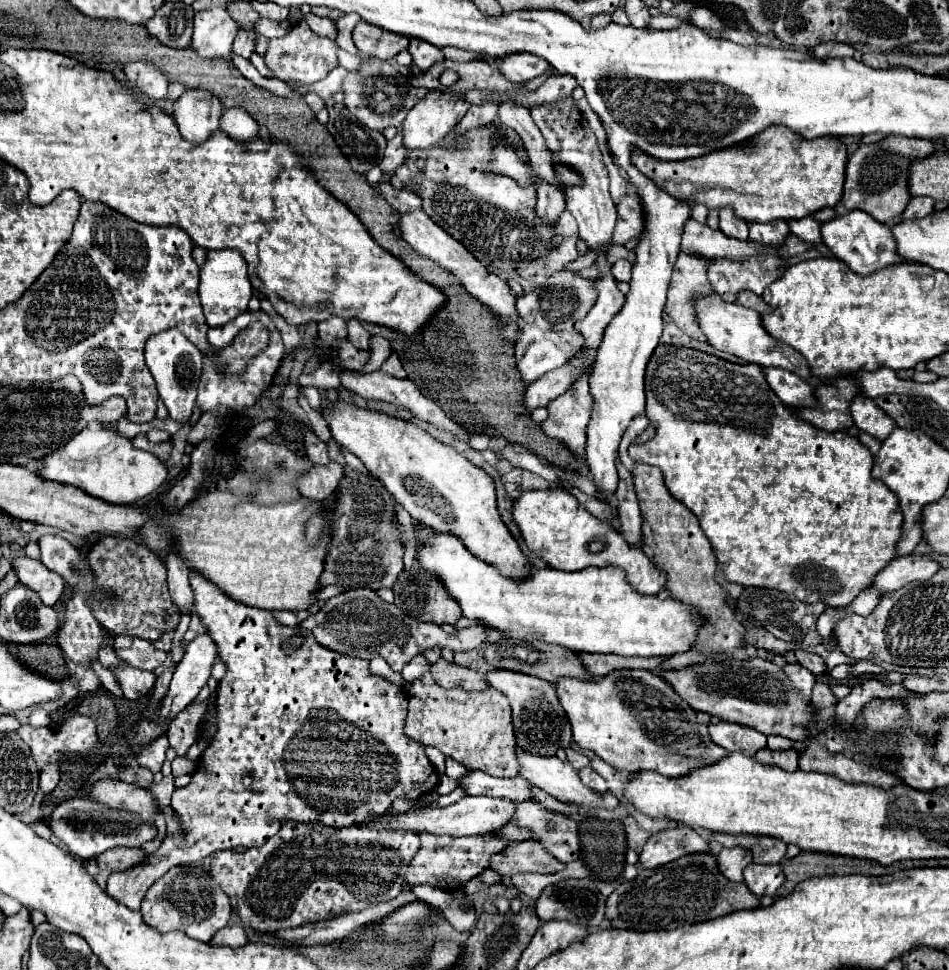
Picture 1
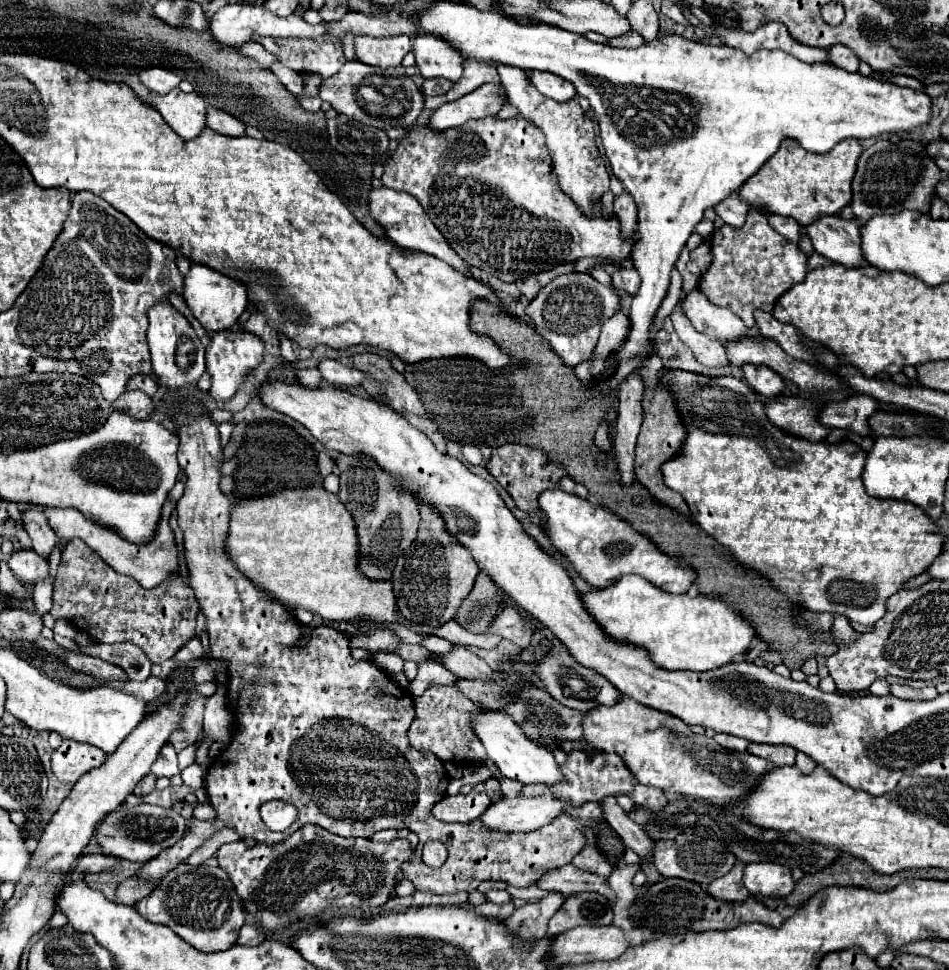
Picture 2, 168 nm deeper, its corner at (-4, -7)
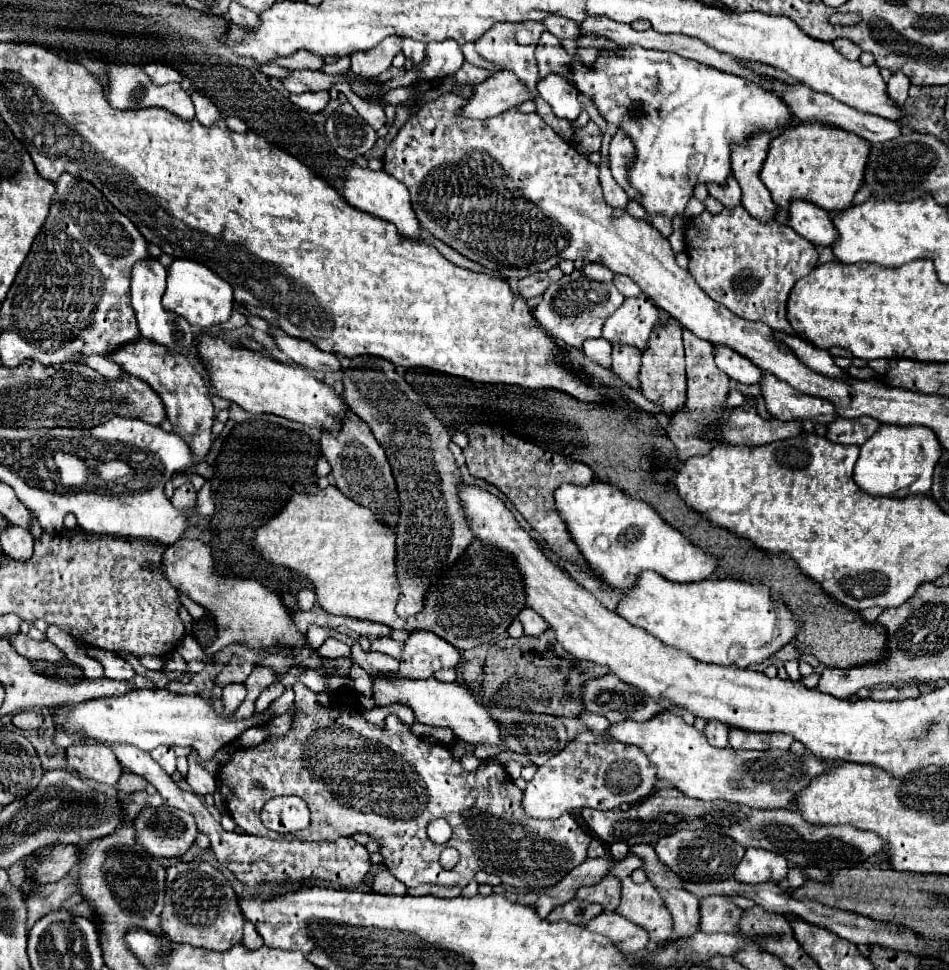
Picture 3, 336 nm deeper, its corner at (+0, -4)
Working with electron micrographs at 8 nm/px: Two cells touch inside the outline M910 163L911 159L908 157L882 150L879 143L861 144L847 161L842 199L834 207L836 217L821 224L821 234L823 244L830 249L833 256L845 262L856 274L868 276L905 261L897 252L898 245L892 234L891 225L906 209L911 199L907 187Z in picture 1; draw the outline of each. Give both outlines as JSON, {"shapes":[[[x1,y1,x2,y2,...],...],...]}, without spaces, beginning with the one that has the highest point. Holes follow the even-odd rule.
{"shapes":[[[879,143,861,144,847,161,842,199,834,207,836,217,859,209,878,222,893,225,911,199,907,187,910,163,908,157,882,150]],[[852,210,821,224,821,234,823,244,830,249,833,256,845,262,850,270,861,276,874,274,878,270,905,261,904,257,897,252,898,245,892,234,891,225,878,222,863,210]]]}

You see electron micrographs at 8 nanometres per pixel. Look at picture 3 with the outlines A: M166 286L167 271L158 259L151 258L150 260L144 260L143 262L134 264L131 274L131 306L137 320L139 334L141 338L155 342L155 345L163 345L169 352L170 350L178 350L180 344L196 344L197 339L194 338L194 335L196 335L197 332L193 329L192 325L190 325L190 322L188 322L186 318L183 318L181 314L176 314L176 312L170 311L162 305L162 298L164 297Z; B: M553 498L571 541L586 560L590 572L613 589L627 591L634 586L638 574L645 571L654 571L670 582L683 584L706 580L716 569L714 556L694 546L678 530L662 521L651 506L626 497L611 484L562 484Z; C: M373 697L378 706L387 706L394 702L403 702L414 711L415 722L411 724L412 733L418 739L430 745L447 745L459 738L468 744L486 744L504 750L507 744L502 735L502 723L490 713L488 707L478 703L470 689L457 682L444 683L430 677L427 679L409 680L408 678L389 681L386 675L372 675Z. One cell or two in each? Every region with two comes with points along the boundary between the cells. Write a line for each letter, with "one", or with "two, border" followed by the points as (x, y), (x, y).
A: one
B: one
C: two, border (415, 721), (429, 725), (446, 726), (457, 737)

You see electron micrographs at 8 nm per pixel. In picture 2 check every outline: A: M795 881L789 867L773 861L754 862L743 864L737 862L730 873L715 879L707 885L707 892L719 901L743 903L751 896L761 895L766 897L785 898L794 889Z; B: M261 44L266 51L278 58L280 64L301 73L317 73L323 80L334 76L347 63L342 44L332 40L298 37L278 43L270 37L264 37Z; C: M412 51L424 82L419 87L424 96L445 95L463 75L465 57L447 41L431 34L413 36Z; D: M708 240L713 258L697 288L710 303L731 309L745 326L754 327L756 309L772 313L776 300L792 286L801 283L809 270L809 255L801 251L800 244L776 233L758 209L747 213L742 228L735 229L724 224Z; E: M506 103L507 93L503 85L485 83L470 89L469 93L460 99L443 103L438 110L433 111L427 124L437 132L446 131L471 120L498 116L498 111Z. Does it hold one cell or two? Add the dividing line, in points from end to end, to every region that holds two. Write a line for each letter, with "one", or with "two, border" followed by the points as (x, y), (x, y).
A: two, border (745, 864), (741, 880), (743, 886), (751, 895)
B: one
C: two, border (424, 79), (442, 77), (452, 82)
D: one
E: one

